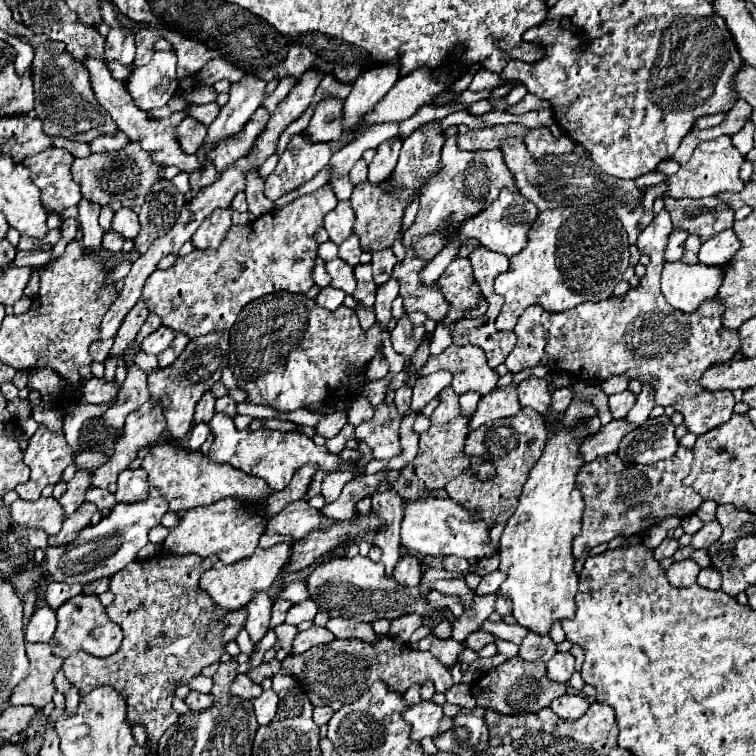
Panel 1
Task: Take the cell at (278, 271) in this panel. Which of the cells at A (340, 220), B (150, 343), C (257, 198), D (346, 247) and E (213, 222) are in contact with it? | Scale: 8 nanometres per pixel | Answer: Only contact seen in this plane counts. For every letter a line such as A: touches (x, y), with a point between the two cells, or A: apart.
A: touches (327, 213)
B: touches (170, 328)
C: touches (265, 213)
D: apart
E: touches (219, 244)

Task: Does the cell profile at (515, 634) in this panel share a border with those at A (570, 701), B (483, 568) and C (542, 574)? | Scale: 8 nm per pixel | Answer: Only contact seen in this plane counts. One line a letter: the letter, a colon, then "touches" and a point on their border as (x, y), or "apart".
A: apart
B: apart
C: touches (522, 627)

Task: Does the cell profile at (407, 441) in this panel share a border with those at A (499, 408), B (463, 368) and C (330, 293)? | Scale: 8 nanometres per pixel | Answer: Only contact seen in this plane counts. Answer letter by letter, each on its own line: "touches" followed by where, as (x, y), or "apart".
A: apart
B: apart
C: apart

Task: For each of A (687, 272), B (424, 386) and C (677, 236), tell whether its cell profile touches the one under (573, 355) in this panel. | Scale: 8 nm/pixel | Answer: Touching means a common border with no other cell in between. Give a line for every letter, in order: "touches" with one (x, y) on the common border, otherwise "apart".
A: touches (670, 303)
B: apart
C: touches (666, 245)

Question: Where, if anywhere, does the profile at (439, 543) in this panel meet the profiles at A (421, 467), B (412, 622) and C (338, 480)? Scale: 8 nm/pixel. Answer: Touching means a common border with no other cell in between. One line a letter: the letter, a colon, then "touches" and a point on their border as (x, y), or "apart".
A: touches (416, 499)
B: apart
C: apart

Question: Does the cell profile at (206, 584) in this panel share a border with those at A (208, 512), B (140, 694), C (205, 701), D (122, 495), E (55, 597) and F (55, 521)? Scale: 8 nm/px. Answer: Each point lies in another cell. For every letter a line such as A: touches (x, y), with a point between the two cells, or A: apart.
A: touches (238, 559)
B: touches (210, 595)
C: apart
D: apart
E: apart
F: apart

